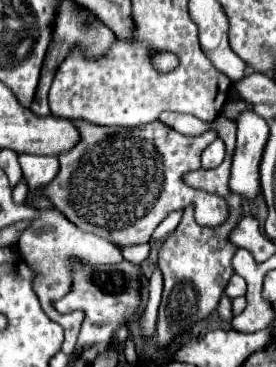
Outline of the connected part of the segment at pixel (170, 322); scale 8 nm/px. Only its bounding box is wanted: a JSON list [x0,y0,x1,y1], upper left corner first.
[156,111,242,351]

